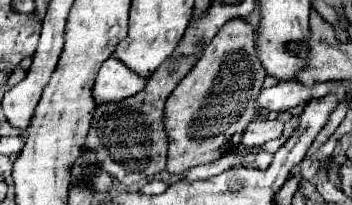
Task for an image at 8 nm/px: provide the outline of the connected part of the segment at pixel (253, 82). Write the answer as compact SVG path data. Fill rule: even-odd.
M233 19L231 23L223 25L223 31L215 35L215 39L207 45L201 59L195 63L195 67L181 79L181 83L175 87L173 95L165 103L165 131L169 139L169 155L167 155L167 171L169 173L185 173L191 167L211 163L241 143L243 131L247 125L263 115L263 109L257 105L257 95L263 87L265 69L259 63L257 51L255 51L255 33L249 21L245 19ZM239 53L233 61L229 61L229 55Z

